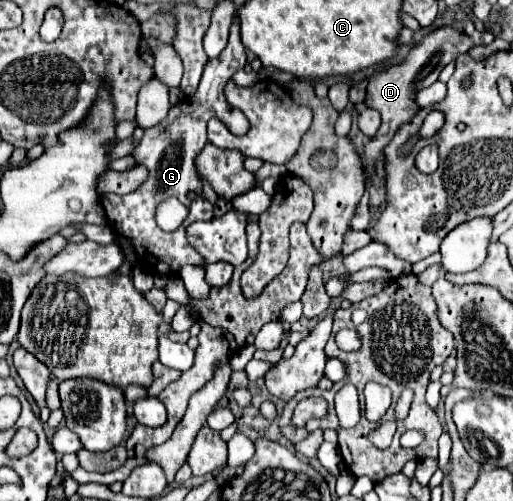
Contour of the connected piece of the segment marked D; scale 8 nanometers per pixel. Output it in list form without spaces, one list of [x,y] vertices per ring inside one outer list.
[[[465,20],[463,22],[463,28],[459,28],[459,24],[453,24],[453,26],[441,26],[441,28],[435,28],[431,30],[429,34],[423,36],[421,42],[417,42],[409,52],[407,56],[401,60],[401,64],[391,64],[387,66],[385,70],[379,70],[375,72],[369,80],[367,80],[367,86],[365,86],[365,104],[373,110],[377,110],[381,114],[381,128],[377,130],[375,138],[365,144],[365,156],[367,156],[367,162],[371,164],[375,160],[375,156],[383,154],[383,148],[391,142],[393,134],[397,132],[399,124],[401,122],[407,122],[415,112],[417,112],[417,106],[413,104],[411,96],[425,88],[425,86],[431,86],[439,72],[451,62],[455,60],[455,56],[459,52],[469,52],[473,46],[487,46],[491,44],[495,38],[493,34],[485,34],[485,32],[479,32],[475,28],[475,24],[471,20]]]

